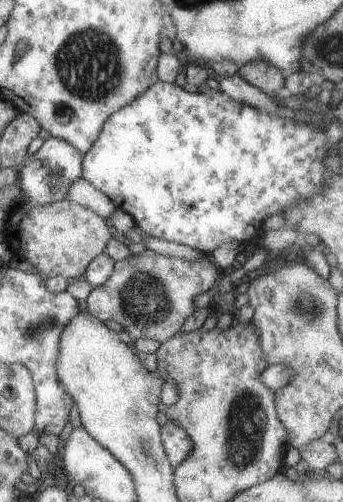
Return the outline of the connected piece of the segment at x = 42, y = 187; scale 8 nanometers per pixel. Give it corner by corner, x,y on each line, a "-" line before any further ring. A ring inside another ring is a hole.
50,137
43,143
39,151
33,155
27,155
22,166
19,168
18,185
26,202
33,205
48,205
57,201
65,200
69,185
82,177
83,153
77,151
71,143
63,139

